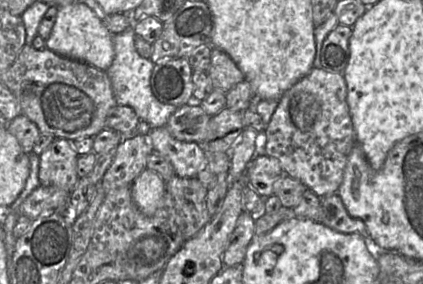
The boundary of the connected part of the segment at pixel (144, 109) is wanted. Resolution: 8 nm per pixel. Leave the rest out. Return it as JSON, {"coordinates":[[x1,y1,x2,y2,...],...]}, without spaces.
{"coordinates":[[134,24,122,33,113,35,115,57,106,73,111,81,117,105,131,107,139,119,147,122,152,129,163,127,178,108,164,104,154,96,150,79,155,63,139,55,135,47,135,36]]}

